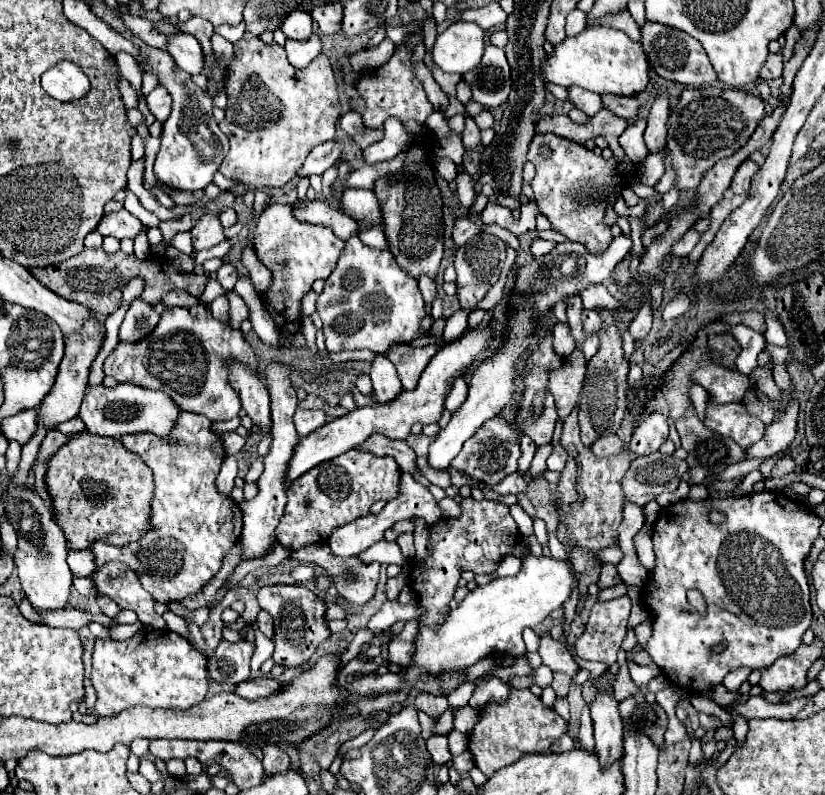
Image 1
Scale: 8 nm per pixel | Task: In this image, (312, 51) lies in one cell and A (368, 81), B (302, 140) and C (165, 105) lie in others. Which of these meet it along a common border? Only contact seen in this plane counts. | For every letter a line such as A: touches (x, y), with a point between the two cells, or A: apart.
A: apart
B: touches (294, 65)
C: apart

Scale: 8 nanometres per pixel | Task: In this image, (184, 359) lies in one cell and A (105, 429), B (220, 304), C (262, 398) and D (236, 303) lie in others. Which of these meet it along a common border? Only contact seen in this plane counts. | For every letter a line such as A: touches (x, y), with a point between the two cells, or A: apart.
A: touches (154, 389)
B: touches (214, 317)
C: touches (233, 387)
D: touches (232, 327)

